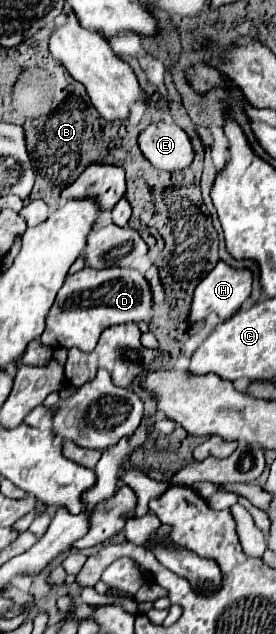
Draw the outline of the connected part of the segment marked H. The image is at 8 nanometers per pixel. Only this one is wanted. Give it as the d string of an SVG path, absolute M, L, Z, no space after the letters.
M218 262L216 268L198 284L192 298L190 322L204 320L208 314L230 318L242 306L252 292L252 270L232 268L226 262Z

